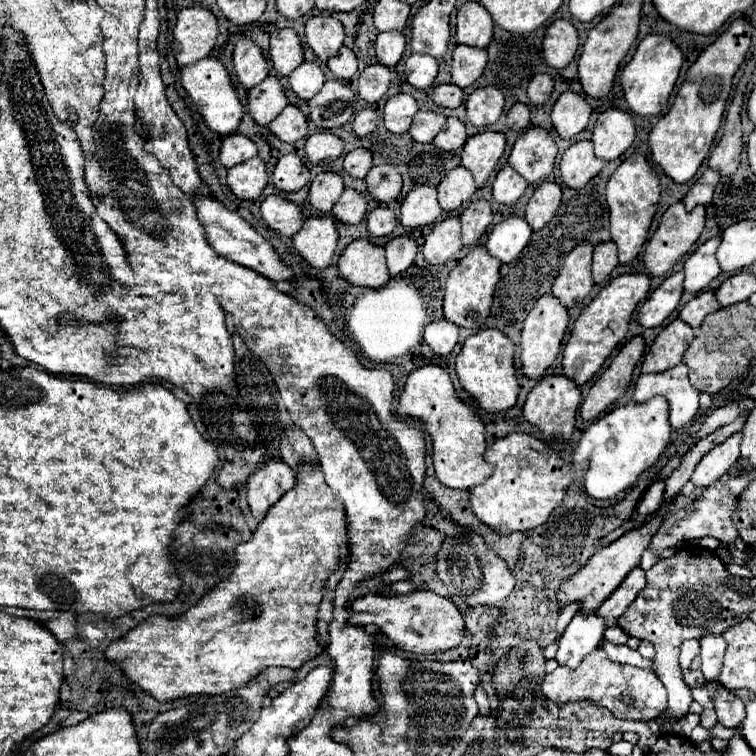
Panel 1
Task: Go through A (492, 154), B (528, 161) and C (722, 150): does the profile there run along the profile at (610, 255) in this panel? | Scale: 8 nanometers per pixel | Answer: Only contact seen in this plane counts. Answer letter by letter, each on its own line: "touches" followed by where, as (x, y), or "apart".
A: apart
B: apart
C: apart

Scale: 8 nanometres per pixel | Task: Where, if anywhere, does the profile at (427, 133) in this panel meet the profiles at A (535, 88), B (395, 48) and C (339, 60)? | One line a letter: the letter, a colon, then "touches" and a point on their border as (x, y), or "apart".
A: apart
B: apart
C: apart

